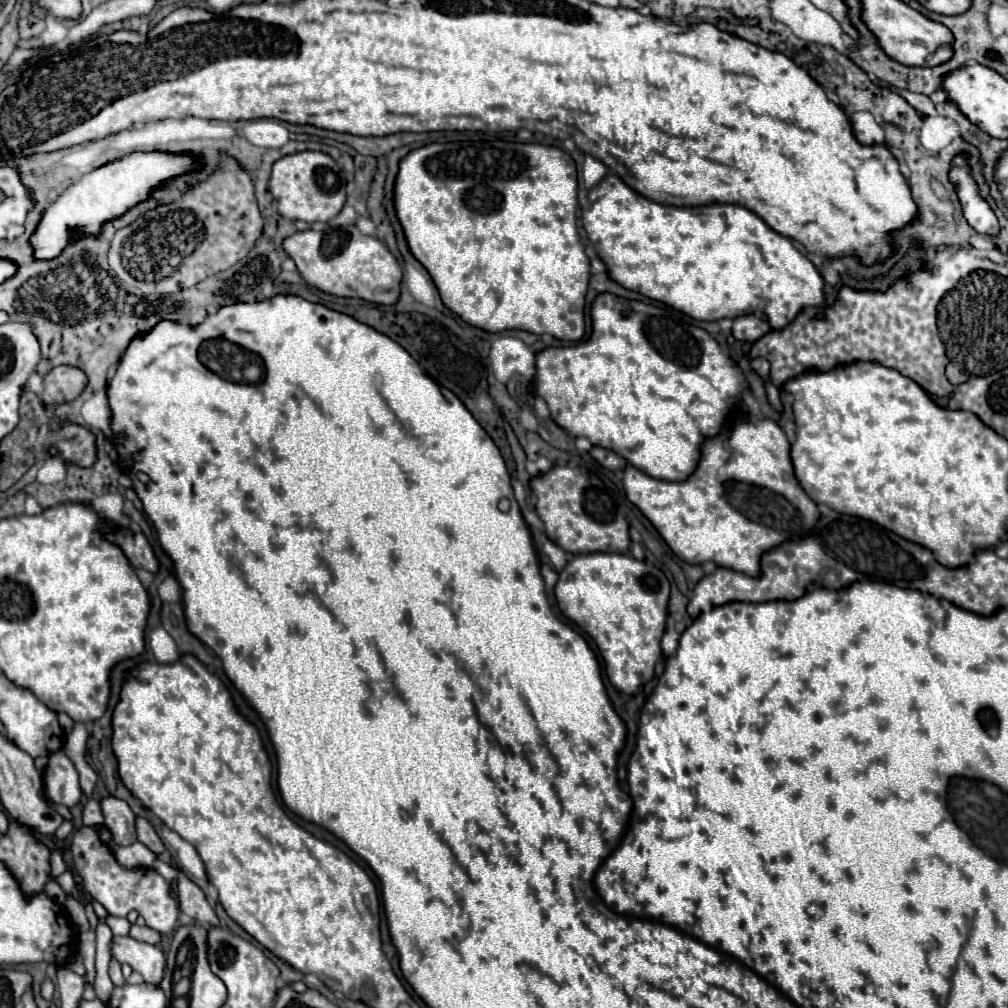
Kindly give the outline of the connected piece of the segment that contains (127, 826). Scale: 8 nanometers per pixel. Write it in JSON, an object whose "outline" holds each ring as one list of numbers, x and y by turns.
{"outline":[[105,796,101,798,99,804,105,824,113,836,113,842,119,846,133,844,137,840,137,834,135,834,135,814,129,808,129,804,115,796]]}

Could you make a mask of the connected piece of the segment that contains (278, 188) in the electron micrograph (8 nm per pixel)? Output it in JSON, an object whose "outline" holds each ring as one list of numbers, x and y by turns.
{"outline":[[297,152,283,156,273,164,269,192,277,202,279,214,289,220,303,222,329,222,345,204,345,184,339,178,339,166,323,152]]}

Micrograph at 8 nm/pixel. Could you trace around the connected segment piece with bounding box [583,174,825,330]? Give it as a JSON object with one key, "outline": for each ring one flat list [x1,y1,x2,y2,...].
{"outline":[[607,174,603,178,603,182,599,186,595,186,589,192,589,206,583,210,583,228,589,234,589,240,595,244,597,254,603,258,609,276,619,282,623,288,627,290,635,290,647,298,659,300,667,306,673,306,675,310,695,318,695,320,705,320,705,322,713,322,713,320,721,320,721,318,737,318,743,314,753,314,753,312,763,312,767,316,767,322,773,330,781,330,785,328,789,322,795,320,797,314,803,312,805,306,817,306,817,308,825,308,825,280,819,274,819,270,811,264,811,260,807,256,803,256,789,238,777,234,775,230,771,230,755,212,743,208,743,206,735,206,735,204,711,204,711,206,697,206,697,208,677,208,677,206,665,206,665,204,657,204,653,200,643,198,639,192,635,192,633,188,629,188,617,174]]}

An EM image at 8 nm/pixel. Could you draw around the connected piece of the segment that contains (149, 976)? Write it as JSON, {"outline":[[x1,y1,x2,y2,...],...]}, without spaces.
{"outline":[[113,936,111,954,123,964,127,962,135,972,139,972,147,984,159,984,165,970,163,952,147,942,139,942,131,936]]}

